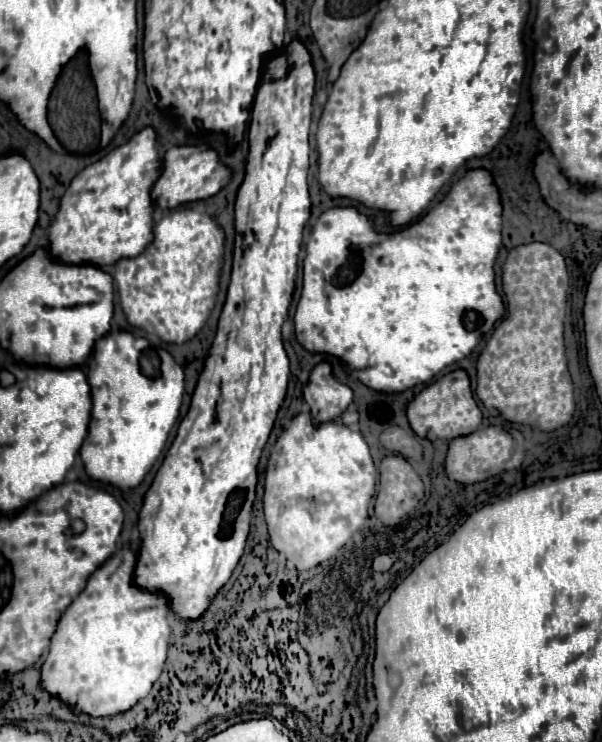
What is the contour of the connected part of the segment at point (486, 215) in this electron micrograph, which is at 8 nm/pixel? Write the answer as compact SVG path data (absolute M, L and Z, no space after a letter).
M472 169L468 171L458 183L452 185L448 197L440 201L432 211L428 211L426 217L420 221L392 231L388 235L378 233L374 229L374 219L366 217L360 213L356 207L332 207L324 211L308 239L306 245L306 263L304 263L304 287L302 287L302 297L296 307L293 318L296 339L312 353L328 353L340 359L344 370L353 378L360 379L364 385L372 387L374 391L384 391L384 393L398 393L404 389L410 389L414 385L422 385L434 379L444 367L468 357L474 347L480 343L480 339L494 327L494 323L504 315L504 303L502 297L496 291L494 283L494 263L502 245L500 237L502 229L502 203L500 203L500 191L494 183L494 177L486 169Z

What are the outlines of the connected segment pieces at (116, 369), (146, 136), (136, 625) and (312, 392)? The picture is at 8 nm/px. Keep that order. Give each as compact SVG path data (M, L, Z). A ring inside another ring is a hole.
M114 331L96 341L94 353L88 359L88 379L92 387L92 417L80 449L86 473L92 479L120 489L132 489L152 469L166 445L170 429L178 421L184 395L184 371L164 347L154 347L148 339L134 337L130 331Z
M154 127L140 129L128 143L82 169L64 193L60 211L48 229L50 253L64 263L92 263L100 267L140 255L152 241L152 215L156 205L150 191L160 173L162 157Z
M122 547L90 575L86 589L64 611L56 635L52 637L50 653L42 665L42 687L50 695L58 695L76 711L84 711L92 717L116 715L118 711L134 707L138 699L144 699L150 693L150 687L164 667L170 639L170 601L162 591L144 591L134 585L134 567L136 551Z
M328 361L316 365L304 385L304 399L318 423L338 419L352 403L352 389L332 375Z

